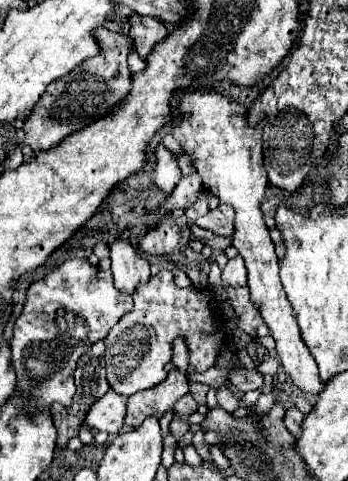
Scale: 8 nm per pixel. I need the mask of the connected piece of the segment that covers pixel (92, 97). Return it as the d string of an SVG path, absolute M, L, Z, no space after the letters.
M98 28L94 36L100 42L102 52L78 64L72 72L68 72L68 76L54 80L46 88L38 104L32 108L32 114L24 124L24 132L26 132L24 142L34 152L56 148L70 134L80 132L94 120L110 114L128 96L132 86L132 74L126 58L134 50L134 40L124 32L114 32L108 28Z

